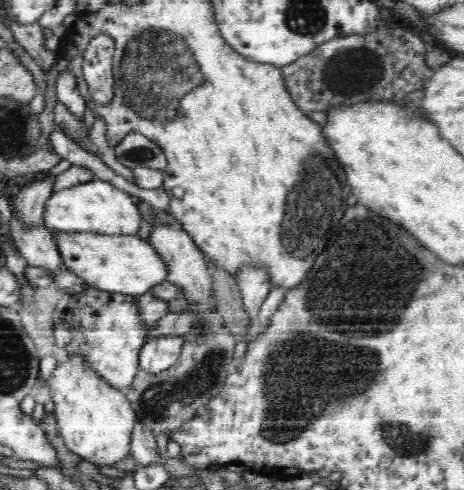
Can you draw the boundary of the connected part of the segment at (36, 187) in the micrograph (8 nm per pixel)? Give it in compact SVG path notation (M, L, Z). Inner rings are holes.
M41 173L39 178L34 178L32 182L17 190L16 205L18 205L18 211L24 215L25 222L41 222L43 206L55 192L54 184L58 176Z

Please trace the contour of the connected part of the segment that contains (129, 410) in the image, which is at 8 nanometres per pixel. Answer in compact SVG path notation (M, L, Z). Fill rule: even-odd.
M80 348L70 349L63 360L56 362L56 367L45 382L50 393L50 400L54 402L53 415L56 417L59 433L69 451L97 466L115 463L129 455L130 432L132 432L132 422L135 416L130 399L125 390L110 384L101 372L93 368L88 353Z

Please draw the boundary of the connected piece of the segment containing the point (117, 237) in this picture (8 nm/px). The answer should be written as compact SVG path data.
M56 233L63 263L75 276L100 290L142 296L168 282L169 263L137 234Z

